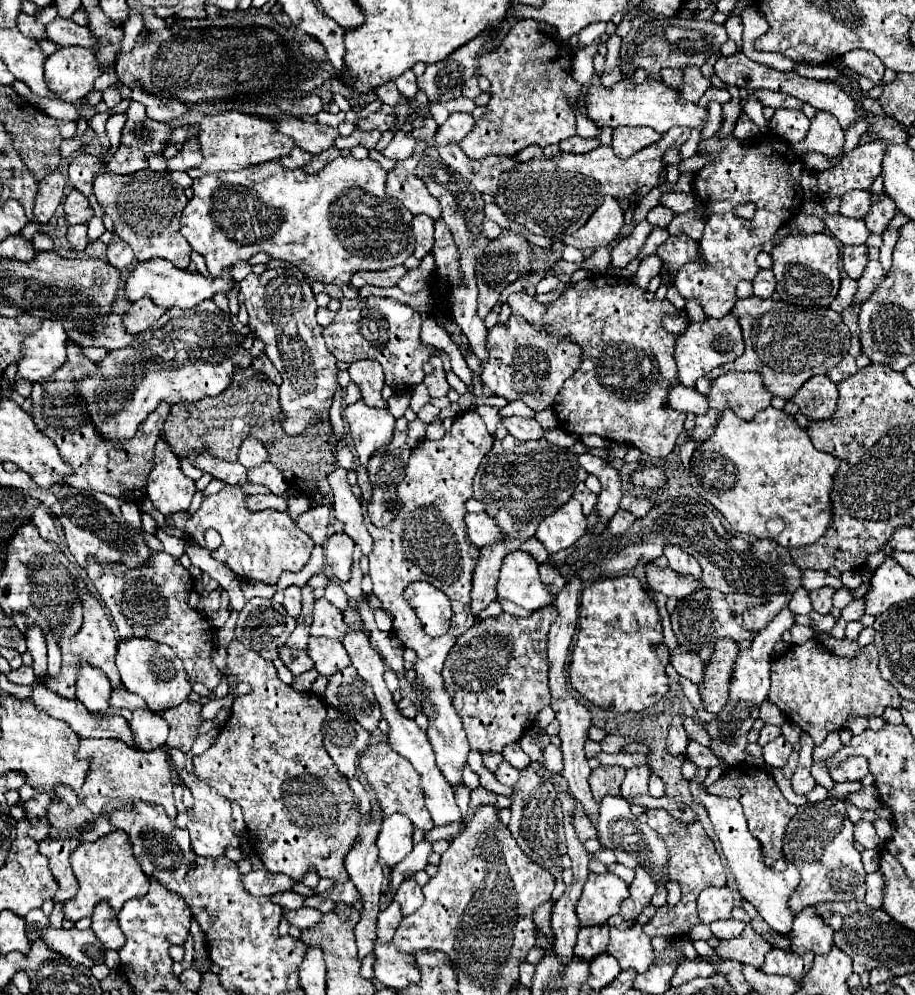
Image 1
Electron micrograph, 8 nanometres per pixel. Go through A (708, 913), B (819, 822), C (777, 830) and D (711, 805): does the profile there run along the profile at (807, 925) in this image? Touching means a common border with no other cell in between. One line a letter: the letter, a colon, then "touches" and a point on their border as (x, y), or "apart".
A: apart
B: touches (804, 907)
C: apart
D: touches (793, 925)

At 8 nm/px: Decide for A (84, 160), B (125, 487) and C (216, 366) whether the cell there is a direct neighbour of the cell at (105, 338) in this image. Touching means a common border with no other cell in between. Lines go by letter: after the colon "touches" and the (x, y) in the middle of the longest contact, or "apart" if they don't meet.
A: apart
B: touches (75, 344)
C: touches (126, 345)

